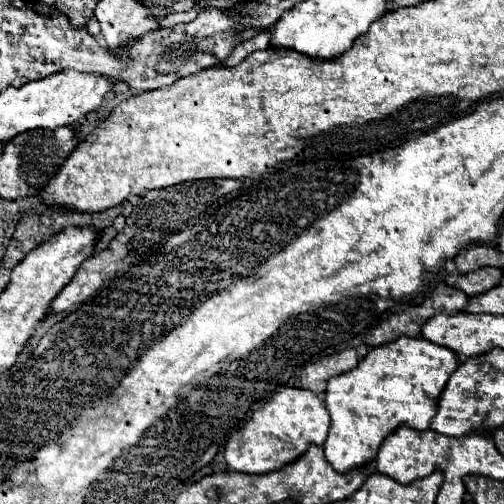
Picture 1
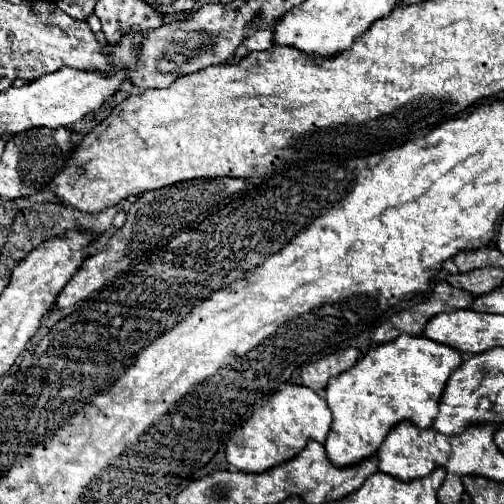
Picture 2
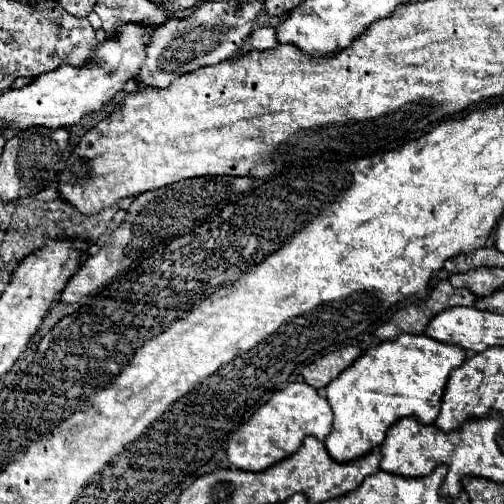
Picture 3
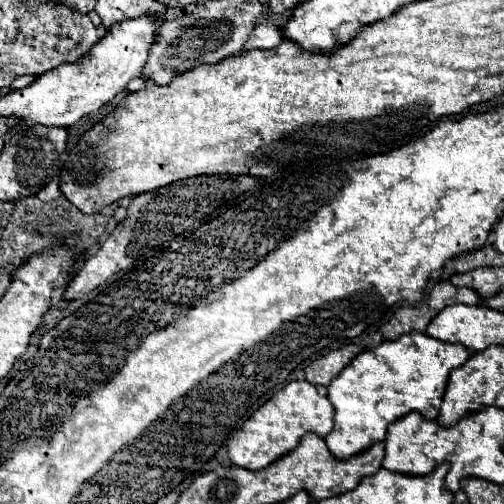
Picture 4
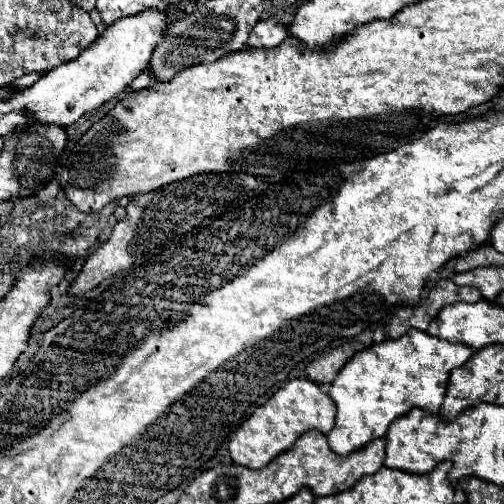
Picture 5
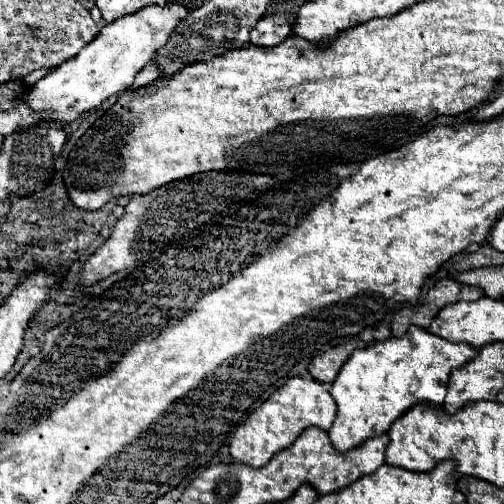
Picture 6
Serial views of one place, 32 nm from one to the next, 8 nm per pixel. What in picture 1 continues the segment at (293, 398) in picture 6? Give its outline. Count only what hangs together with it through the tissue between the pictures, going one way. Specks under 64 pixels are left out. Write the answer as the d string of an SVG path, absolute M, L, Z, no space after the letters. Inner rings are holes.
M284 386L278 394L274 394L260 410L252 414L252 418L230 436L224 458L228 466L236 472L246 474L266 474L270 470L278 470L284 464L294 462L308 444L322 446L330 430L330 412L322 398L306 388Z

